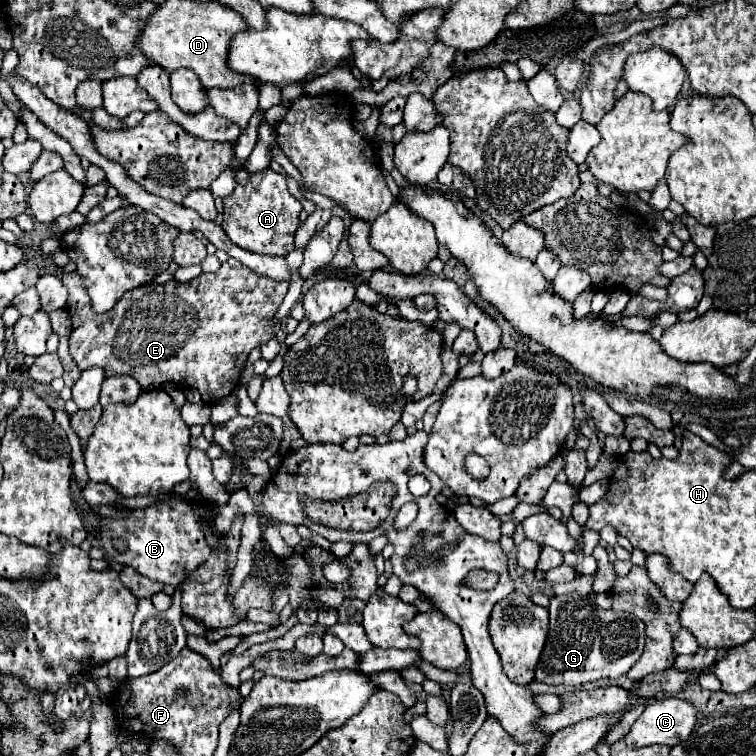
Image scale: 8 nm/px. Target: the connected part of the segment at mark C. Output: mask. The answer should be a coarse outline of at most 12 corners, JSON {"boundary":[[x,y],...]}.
{"boundary":[[669,696],[649,704],[627,746],[675,746],[697,722],[697,708]]}

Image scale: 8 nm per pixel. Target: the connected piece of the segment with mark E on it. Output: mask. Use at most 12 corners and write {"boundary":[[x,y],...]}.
{"boundary":[[231,268],[97,314],[77,272],[79,370],[229,396],[289,284]]}

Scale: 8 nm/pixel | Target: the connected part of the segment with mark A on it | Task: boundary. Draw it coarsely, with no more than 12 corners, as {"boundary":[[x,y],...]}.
{"boundary":[[265,168],[223,198],[233,244],[287,256],[303,206]]}

